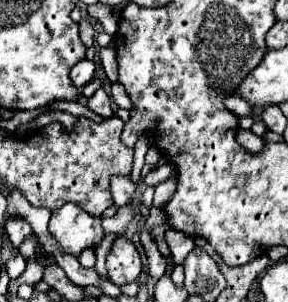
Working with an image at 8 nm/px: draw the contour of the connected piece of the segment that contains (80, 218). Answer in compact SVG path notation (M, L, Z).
M71 202L51 212L49 232L57 244L63 246L63 252L71 252L75 256L103 240L101 216L91 216Z

